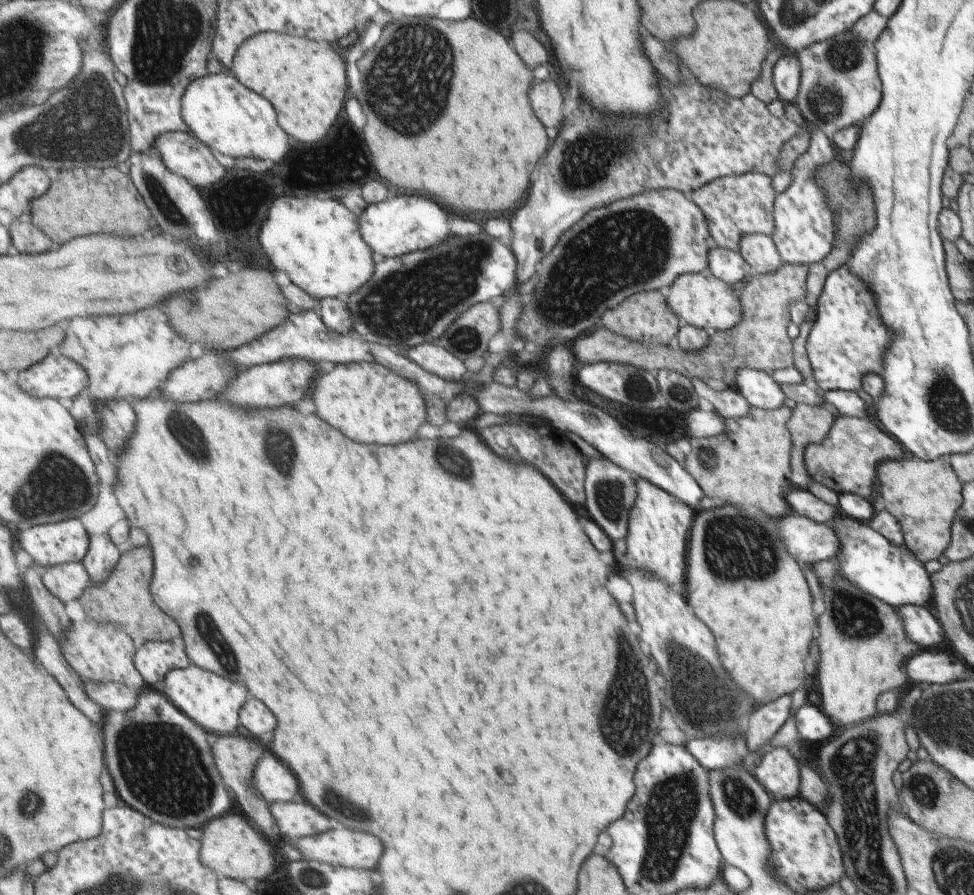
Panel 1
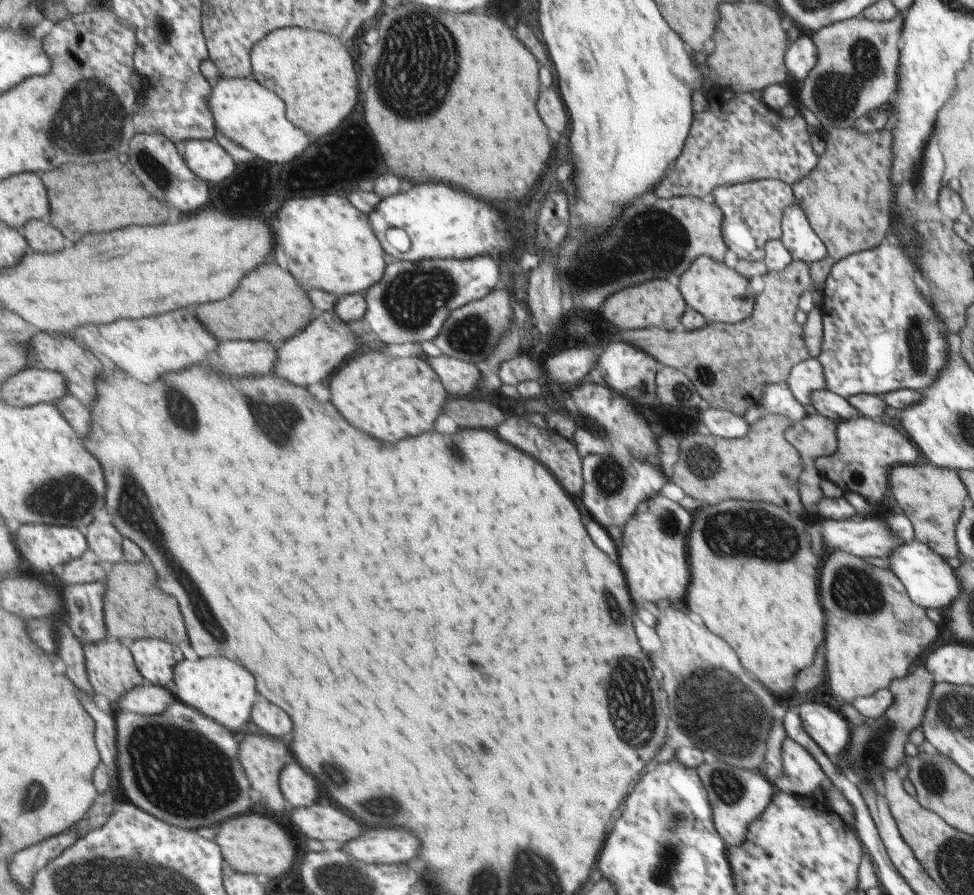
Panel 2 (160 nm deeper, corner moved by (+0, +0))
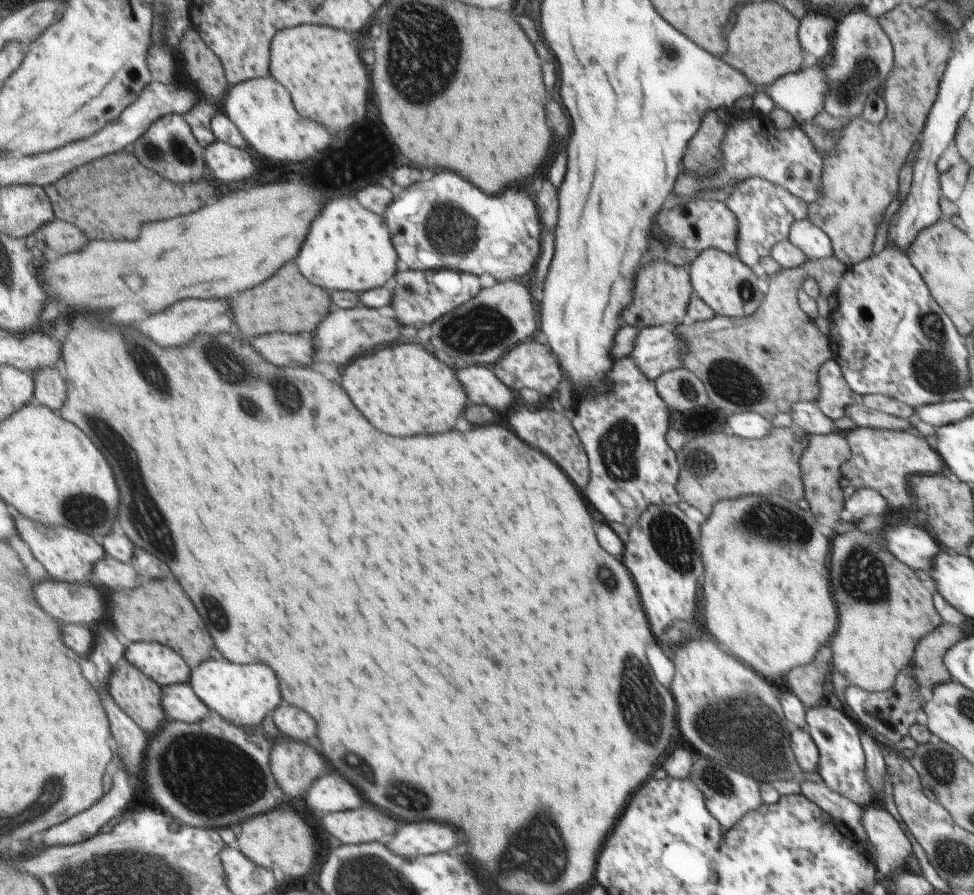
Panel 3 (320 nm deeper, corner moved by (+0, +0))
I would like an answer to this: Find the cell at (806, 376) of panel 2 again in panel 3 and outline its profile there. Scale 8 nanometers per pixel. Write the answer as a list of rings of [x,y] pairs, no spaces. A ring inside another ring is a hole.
[[[833,358],[820,367],[818,387],[820,394],[813,404],[831,420],[837,420],[844,416],[844,409],[858,401],[854,392],[850,392],[849,385],[840,371],[840,366]]]

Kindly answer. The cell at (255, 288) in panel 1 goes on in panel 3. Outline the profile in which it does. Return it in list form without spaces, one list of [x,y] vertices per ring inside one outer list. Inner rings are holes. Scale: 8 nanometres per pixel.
[[[295,262],[287,263],[267,282],[229,298],[234,310],[234,322],[241,332],[253,339],[273,333],[313,334],[333,312],[331,291],[310,281]]]

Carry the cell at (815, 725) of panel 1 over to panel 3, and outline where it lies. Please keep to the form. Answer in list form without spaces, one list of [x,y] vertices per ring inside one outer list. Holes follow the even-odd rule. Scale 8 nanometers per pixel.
[[[821,703],[806,711],[804,721],[805,729],[811,735],[819,752],[815,776],[823,781],[829,790],[834,790],[860,807],[871,804],[875,794],[866,779],[866,762],[860,743],[860,734],[853,726],[853,722],[843,714],[843,710],[839,712],[831,706],[821,705]]]

